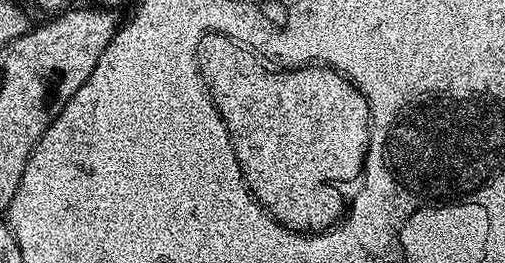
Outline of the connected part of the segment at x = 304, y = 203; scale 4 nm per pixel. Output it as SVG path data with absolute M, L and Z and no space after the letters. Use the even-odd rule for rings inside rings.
M205 34L197 42L200 81L213 100L213 107L220 112L223 124L227 124L241 176L257 203L279 224L294 232L328 230L346 213L351 187L365 169L371 125L367 100L355 83L332 66L306 64L300 68L285 68L280 71L282 74L273 75L261 67L260 61L262 59L248 46L225 34Z

